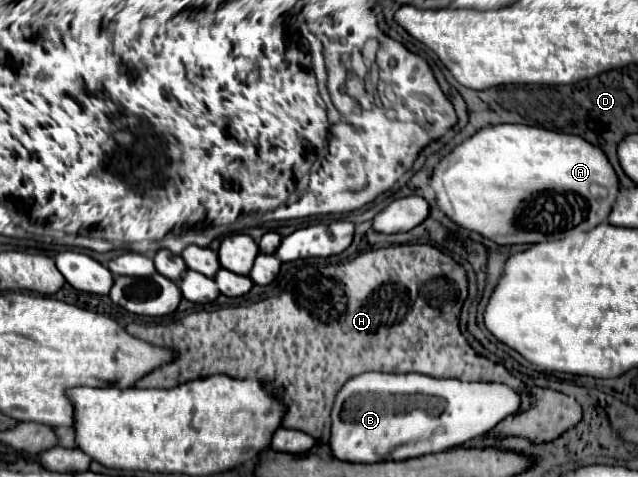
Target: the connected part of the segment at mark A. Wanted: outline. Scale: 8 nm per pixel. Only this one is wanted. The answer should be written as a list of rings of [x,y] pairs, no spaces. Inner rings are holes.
[[[491,125],[451,151],[431,175],[431,187],[445,215],[499,245],[563,239],[571,229],[589,231],[603,223],[619,197],[619,177],[599,147],[569,133],[529,125]]]

